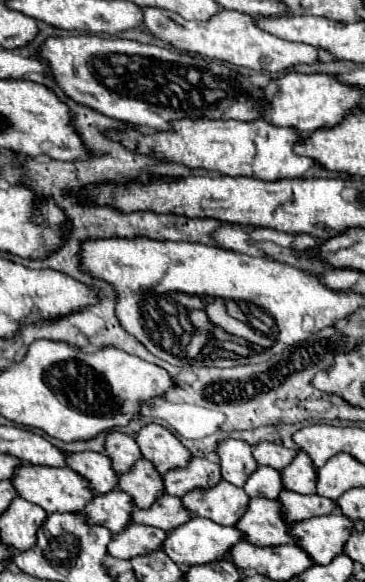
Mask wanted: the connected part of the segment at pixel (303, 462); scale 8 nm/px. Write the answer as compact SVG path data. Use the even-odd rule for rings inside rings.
M298 452L296 458L286 468L280 470L280 476L286 490L298 494L314 494L316 470L312 468L312 462L304 452Z

